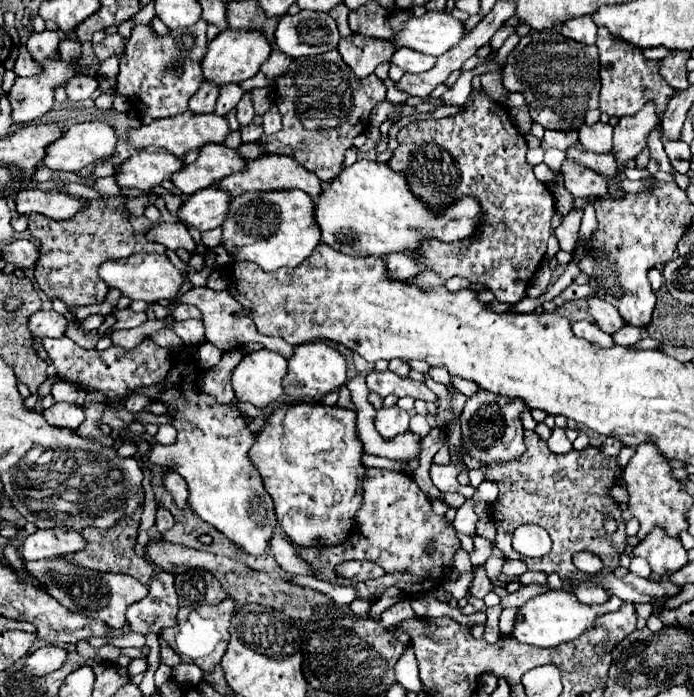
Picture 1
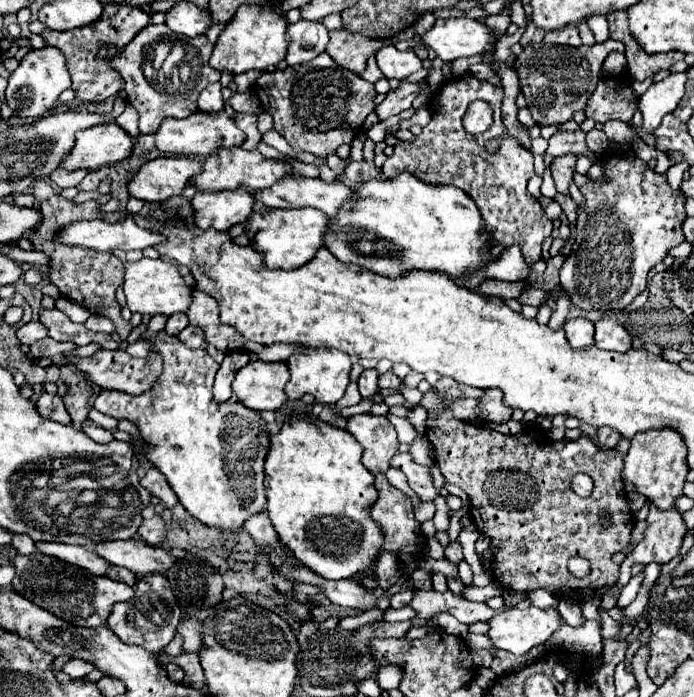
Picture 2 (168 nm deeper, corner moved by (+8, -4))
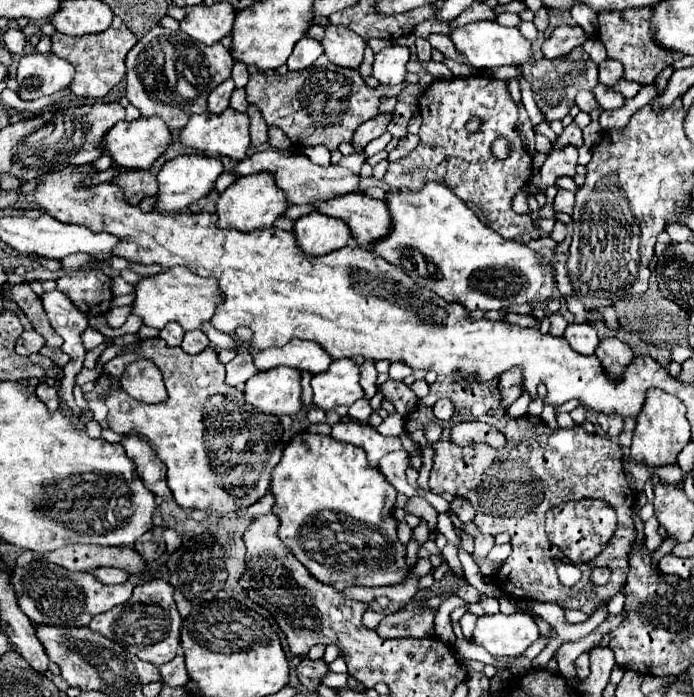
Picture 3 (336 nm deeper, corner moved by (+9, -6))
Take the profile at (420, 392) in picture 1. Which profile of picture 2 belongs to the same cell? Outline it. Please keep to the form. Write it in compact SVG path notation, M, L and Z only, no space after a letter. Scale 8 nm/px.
M365 370L357 384L359 384L359 392L361 392L363 400L377 394L379 392L379 388L377 388L377 370Z

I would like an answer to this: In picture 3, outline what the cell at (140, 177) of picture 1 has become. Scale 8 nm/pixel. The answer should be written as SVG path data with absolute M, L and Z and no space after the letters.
M178 156L174 160L168 160L160 172L158 172L158 194L154 196L154 208L158 212L182 212L186 210L194 200L206 196L212 188L216 178L224 172L222 162L210 156Z

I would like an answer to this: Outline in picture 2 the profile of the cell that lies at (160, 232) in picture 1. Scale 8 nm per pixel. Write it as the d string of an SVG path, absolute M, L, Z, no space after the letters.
M127 218L121 224L107 224L103 220L83 220L65 226L57 234L57 242L67 246L83 246L97 252L117 250L143 250L155 246L165 238L157 232L139 228L133 218Z

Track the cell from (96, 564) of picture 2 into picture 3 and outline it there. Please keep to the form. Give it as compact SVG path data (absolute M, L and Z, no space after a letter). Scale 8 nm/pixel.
M94 568L94 570L90 570L90 574L104 584L120 584L130 578L128 572L118 570L118 568Z

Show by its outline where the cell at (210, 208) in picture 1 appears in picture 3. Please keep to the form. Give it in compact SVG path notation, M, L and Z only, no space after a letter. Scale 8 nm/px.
M258 172L252 176L242 176L234 184L226 188L224 194L220 194L216 202L216 214L218 214L218 226L226 230L242 230L242 232L252 232L260 228L270 228L272 222L284 214L284 210L290 204L284 198L284 192L276 188L272 174L268 172Z

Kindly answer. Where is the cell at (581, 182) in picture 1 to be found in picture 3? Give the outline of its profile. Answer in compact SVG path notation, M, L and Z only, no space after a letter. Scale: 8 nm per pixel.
M568 146L568 150L560 150L556 154L554 150L548 154L542 170L530 178L530 184L538 190L544 192L546 186L554 186L560 176L574 176L576 174L576 164L578 164L578 150Z

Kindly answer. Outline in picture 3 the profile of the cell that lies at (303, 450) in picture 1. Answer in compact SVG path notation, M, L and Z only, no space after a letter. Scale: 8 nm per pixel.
M310 432L292 438L272 470L270 492L276 500L272 512L280 518L280 540L316 580L342 592L348 586L386 586L400 584L408 578L410 566L404 560L406 548L398 542L396 520L392 518L396 488L378 470L368 466L366 454L358 446Z

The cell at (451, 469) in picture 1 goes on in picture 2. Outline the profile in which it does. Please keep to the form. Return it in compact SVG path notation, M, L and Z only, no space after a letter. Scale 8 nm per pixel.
M395 454L393 460L389 460L389 464L393 468L399 468L405 476L409 486L413 488L413 492L423 500L423 502L433 502L437 498L437 490L431 482L429 476L429 468L421 466L417 462L413 462L411 454Z

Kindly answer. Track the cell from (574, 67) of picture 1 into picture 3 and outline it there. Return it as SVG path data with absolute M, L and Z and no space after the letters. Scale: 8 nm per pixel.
M578 46L566 56L548 60L548 58L538 58L532 62L532 90L534 90L534 102L544 114L548 122L552 120L562 120L570 108L574 106L574 98L580 90L592 90L598 84L598 66L596 62Z

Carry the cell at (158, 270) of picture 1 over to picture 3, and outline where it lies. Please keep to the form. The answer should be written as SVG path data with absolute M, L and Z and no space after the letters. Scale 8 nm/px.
M184 266L168 268L158 272L156 276L142 276L134 290L132 314L140 316L146 326L164 328L168 322L178 322L184 330L196 330L202 322L210 320L216 304L220 302L220 290L208 278L200 278L192 274Z

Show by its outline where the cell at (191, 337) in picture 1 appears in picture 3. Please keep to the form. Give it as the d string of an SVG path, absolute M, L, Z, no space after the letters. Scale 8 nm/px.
M190 330L184 334L184 340L182 340L182 348L188 352L188 354L198 354L202 352L206 346L208 346L208 338L202 334L202 330Z

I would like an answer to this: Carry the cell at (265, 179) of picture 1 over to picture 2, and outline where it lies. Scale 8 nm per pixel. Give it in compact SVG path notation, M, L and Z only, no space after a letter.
M287 176L279 184L255 192L257 202L271 208L317 208L323 210L329 218L335 218L355 190L347 188L341 182L323 182L319 178L305 176Z

